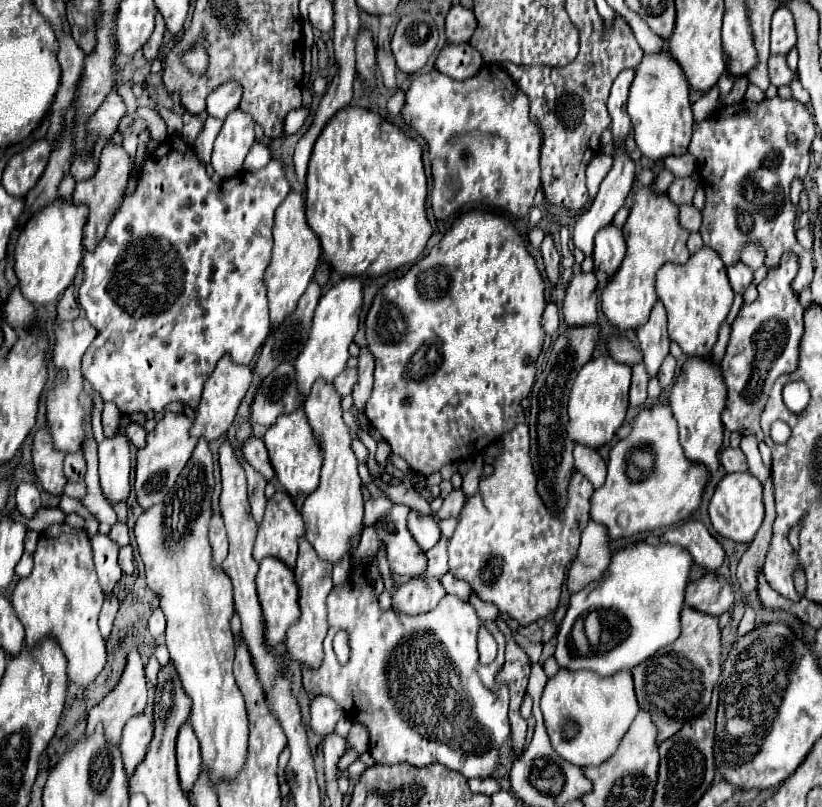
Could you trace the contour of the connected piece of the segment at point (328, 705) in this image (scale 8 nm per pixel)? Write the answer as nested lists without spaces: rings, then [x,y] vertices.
[[[316,696],[310,704],[310,710],[312,710],[312,730],[318,734],[318,736],[328,736],[334,732],[336,728],[336,722],[344,716],[344,708],[340,708],[340,704],[336,704],[336,700],[332,700],[330,696]]]

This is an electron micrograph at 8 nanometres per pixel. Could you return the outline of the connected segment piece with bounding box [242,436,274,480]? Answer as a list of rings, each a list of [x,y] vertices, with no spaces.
[[[250,436],[246,442],[244,442],[244,458],[248,464],[252,464],[266,480],[272,480],[274,478],[274,470],[270,466],[270,460],[266,456],[266,446],[264,446],[264,440],[258,438],[258,436]]]

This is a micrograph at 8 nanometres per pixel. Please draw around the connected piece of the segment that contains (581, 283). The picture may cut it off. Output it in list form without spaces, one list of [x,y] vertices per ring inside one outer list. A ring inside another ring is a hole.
[[[576,274],[566,288],[564,298],[564,320],[568,326],[588,326],[596,322],[598,314],[598,294],[596,294],[596,276],[590,274]]]

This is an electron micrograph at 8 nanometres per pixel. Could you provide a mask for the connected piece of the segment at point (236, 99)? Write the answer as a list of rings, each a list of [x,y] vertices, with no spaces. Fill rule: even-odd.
[[[226,82],[220,88],[216,88],[210,96],[208,96],[208,106],[206,112],[214,118],[224,120],[232,110],[238,108],[242,98],[242,90],[238,82]]]

